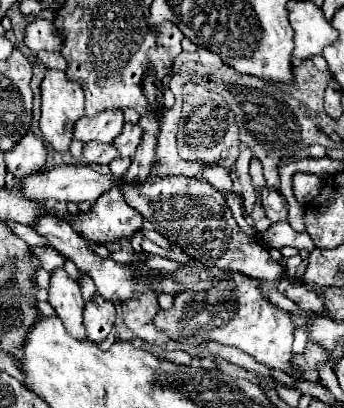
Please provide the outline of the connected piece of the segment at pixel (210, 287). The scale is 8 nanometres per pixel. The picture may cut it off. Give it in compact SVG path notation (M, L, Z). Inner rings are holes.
M224 271L222 275L204 283L200 291L184 291L176 295L172 309L160 311L154 317L154 323L178 343L198 345L212 339L222 345L238 347L252 355L258 363L296 377L296 369L290 369L296 323L288 311L276 307L264 297L258 279Z

